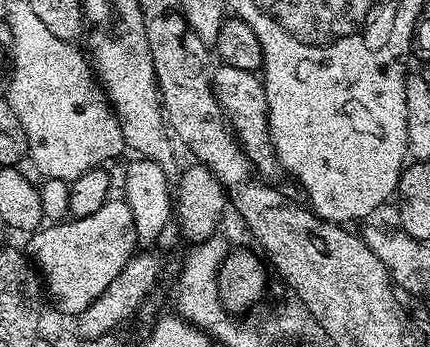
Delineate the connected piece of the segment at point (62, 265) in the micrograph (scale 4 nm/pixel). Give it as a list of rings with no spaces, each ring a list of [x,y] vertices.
[[[125,200],[116,201],[107,203],[87,217],[74,217],[71,222],[62,221],[59,225],[47,224],[41,231],[29,234],[28,253],[40,270],[49,304],[54,309],[73,315],[83,313],[88,303],[100,299],[104,287],[108,287],[108,283],[112,283],[112,279],[116,279],[130,258],[135,256],[133,245],[137,246],[139,240],[132,211]]]

